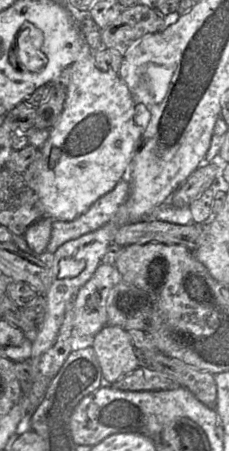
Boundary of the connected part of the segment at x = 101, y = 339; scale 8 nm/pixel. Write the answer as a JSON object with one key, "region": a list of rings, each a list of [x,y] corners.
{"region":[[[104,326],[92,337],[91,347],[96,354],[104,384],[113,384],[139,366],[128,331],[120,326]]]}

